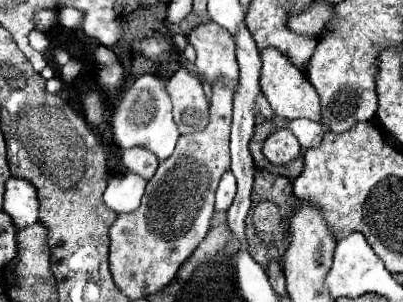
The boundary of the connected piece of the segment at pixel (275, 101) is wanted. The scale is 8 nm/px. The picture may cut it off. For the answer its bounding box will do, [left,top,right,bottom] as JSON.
[261,47,321,123]

